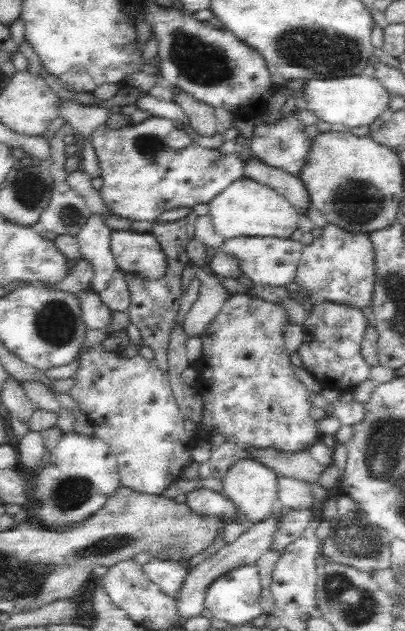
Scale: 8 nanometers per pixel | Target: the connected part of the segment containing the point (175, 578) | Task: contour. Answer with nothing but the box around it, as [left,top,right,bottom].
[143,558,187,598]

